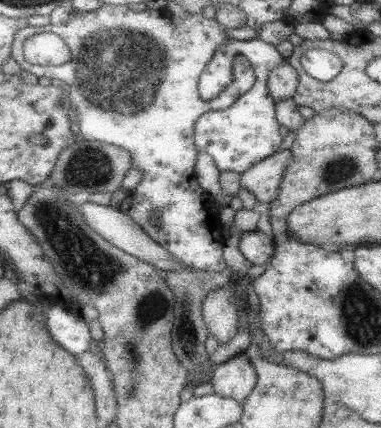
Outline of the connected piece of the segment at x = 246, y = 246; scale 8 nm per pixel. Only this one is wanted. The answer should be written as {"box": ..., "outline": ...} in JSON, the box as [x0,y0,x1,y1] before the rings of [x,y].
{"box":[238,231,277,266],"outline":[[[245,231],[241,235],[238,247],[250,264],[261,266],[272,257],[277,243],[274,237],[263,231]]]}

